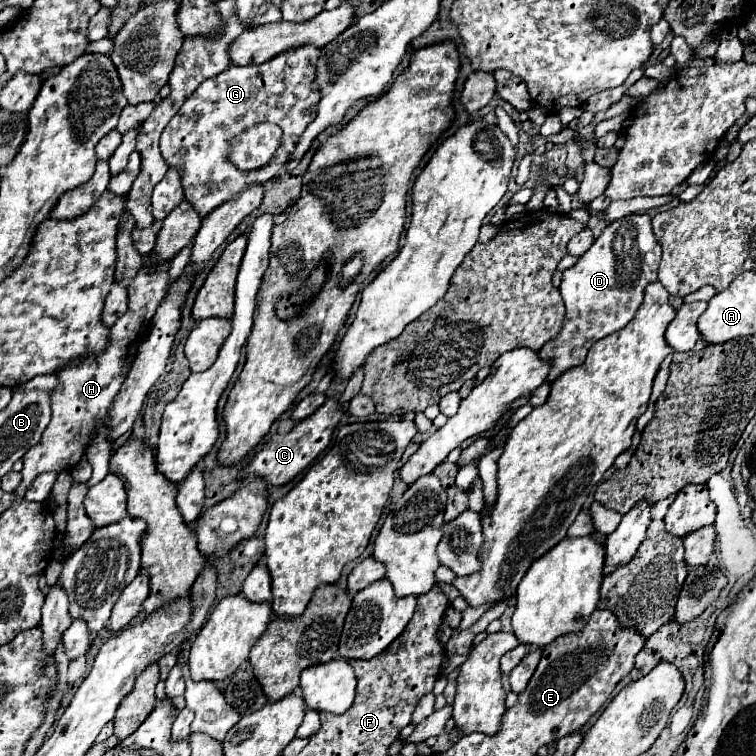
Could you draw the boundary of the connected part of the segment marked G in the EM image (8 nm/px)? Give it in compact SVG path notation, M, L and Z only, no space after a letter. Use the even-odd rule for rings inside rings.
M301 45L275 55L263 65L229 65L217 77L203 81L169 121L161 135L161 153L169 165L177 165L181 169L185 199L193 205L201 219L247 187L265 185L277 177L279 169L295 151L301 133L317 115L317 103L321 99L321 91L315 85L319 55L319 47ZM261 121L279 123L283 129L281 143L267 165L253 171L237 171L237 167L233 167L233 163L225 157L229 141L235 133L241 133L241 129L249 129L249 125L257 125Z

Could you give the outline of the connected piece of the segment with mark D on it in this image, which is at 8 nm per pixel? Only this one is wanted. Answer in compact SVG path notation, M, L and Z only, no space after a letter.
M627 215L609 223L591 249L563 273L559 293L565 301L565 319L557 337L539 349L539 357L551 363L547 383L565 371L583 365L591 345L605 335L623 329L643 301L643 291L657 279L661 245L653 235L649 215Z

